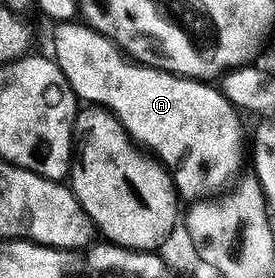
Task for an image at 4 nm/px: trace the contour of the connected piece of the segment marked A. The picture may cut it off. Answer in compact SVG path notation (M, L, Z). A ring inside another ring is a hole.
M62 21L55 27L58 28L54 31L52 58L79 100L114 112L131 139L147 152L153 153L158 162L169 171L179 196L186 198L187 195L188 200L194 201L211 193L215 184L230 171L242 148L237 131L239 112L233 103L227 101L221 90L206 81L183 79L181 75L136 63L123 55L112 40L87 27L85 22Z

